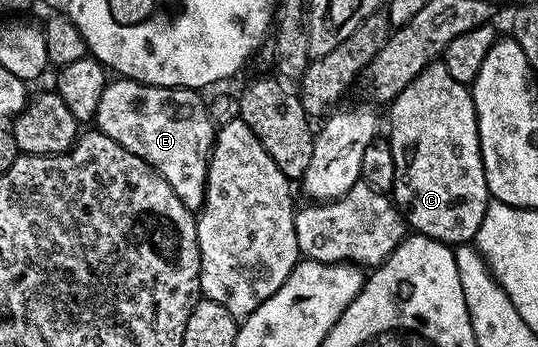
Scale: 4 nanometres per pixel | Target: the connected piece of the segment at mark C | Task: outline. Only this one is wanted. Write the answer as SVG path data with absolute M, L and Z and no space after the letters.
M435 62L428 65L420 74L416 74L416 78L412 78L412 82L408 82L408 86L404 86L404 90L400 90L400 94L389 105L389 108L390 134L388 134L388 141L392 150L392 159L395 163L395 182L392 189L392 199L398 211L402 213L405 223L417 235L427 236L433 240L440 241L442 244L457 246L471 243L478 235L480 222L484 222L486 208L490 205L492 199L490 187L486 181L484 162L482 161L482 147L478 137L478 115L474 109L474 97L471 89L465 84L456 82L456 78L452 78L452 74L448 74L445 63Z

